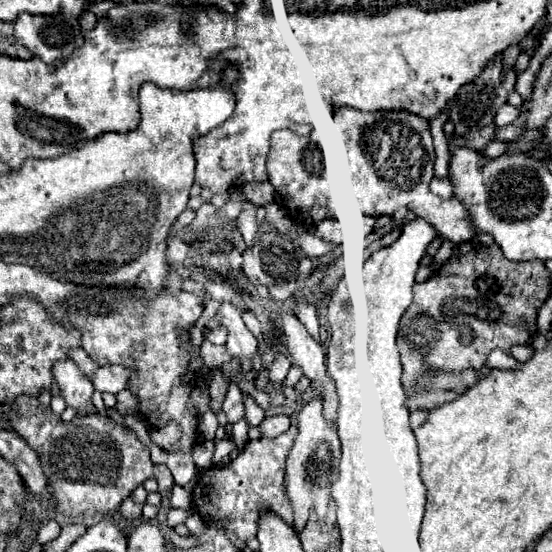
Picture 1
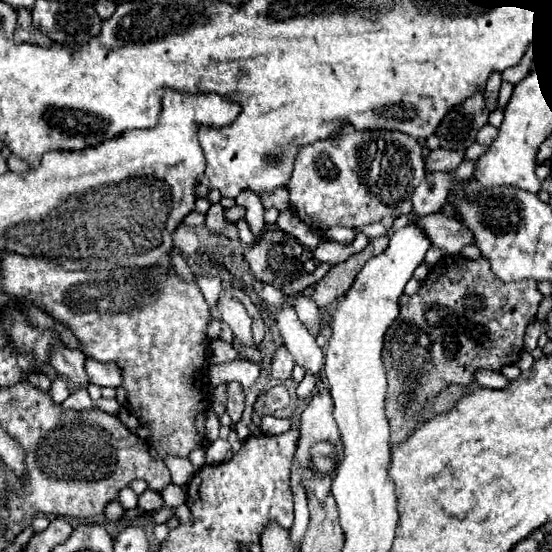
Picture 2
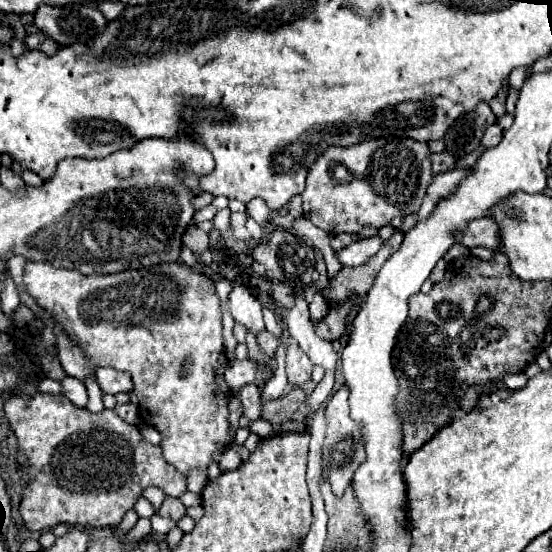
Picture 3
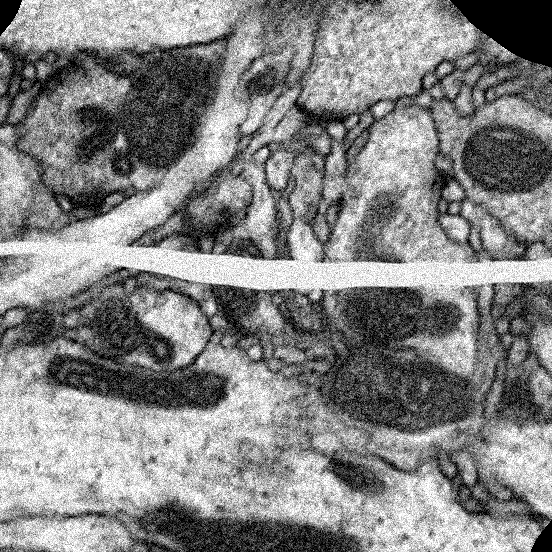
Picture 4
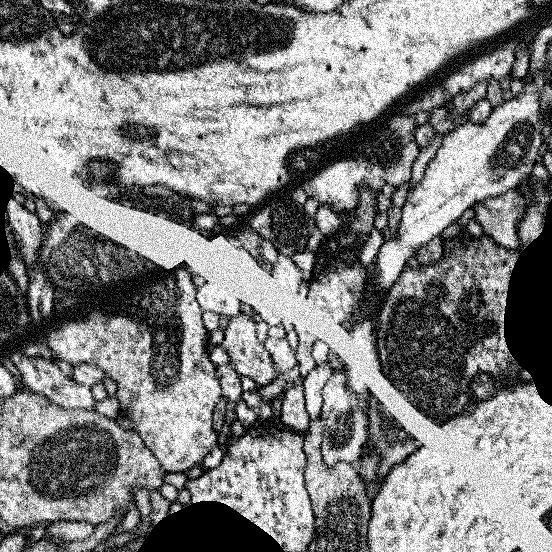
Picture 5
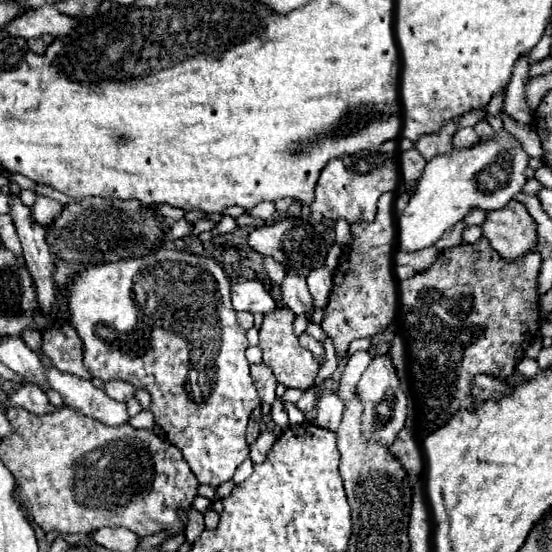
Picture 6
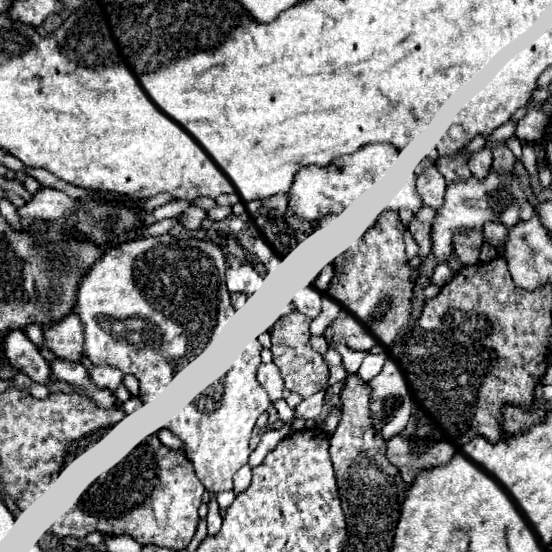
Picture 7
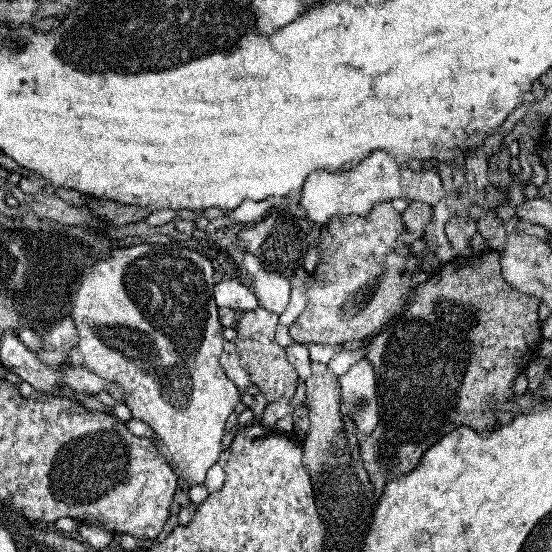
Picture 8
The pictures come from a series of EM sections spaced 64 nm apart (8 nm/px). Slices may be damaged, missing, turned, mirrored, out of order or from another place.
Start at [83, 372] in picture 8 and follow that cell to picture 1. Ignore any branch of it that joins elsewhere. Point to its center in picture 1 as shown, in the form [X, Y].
[113, 380]

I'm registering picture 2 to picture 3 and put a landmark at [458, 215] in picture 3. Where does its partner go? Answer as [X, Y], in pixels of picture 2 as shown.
[446, 215]

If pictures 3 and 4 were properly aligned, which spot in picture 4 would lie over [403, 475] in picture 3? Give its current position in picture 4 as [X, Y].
[225, 29]

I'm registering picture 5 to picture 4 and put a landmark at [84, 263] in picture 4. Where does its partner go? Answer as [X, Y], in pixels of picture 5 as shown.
[437, 192]

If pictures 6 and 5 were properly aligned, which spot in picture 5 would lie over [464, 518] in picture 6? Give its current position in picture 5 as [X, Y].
[451, 535]

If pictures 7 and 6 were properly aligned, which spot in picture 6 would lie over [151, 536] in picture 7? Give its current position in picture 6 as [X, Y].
[147, 529]

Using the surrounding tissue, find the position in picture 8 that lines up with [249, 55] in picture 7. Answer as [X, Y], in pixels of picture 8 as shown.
[265, 57]

